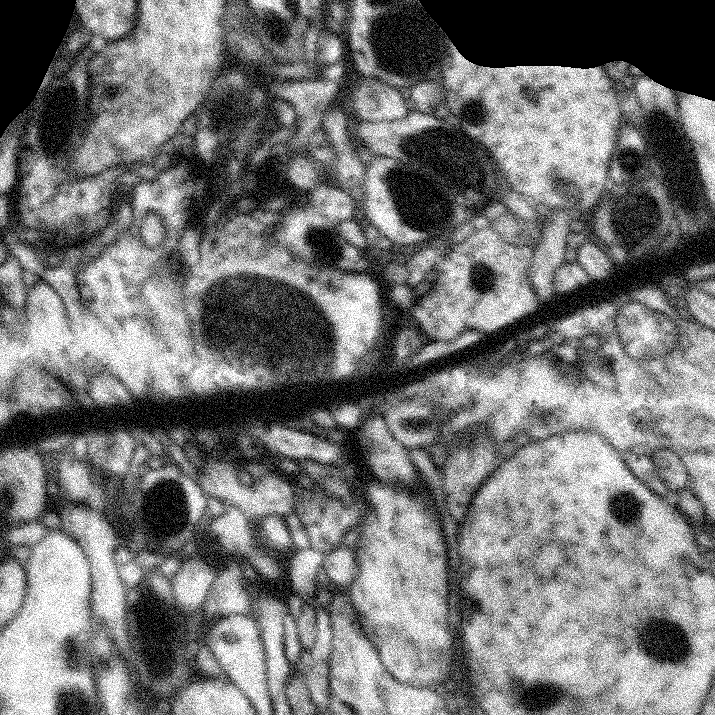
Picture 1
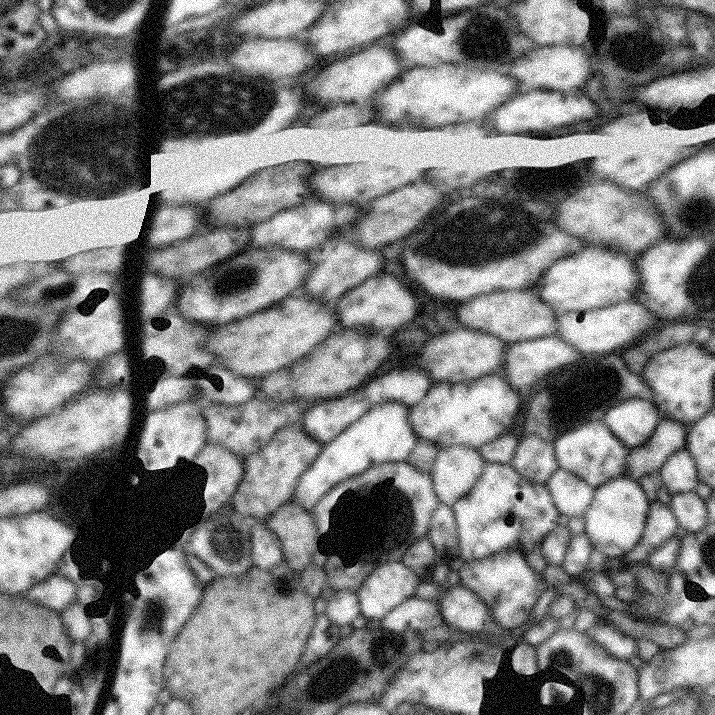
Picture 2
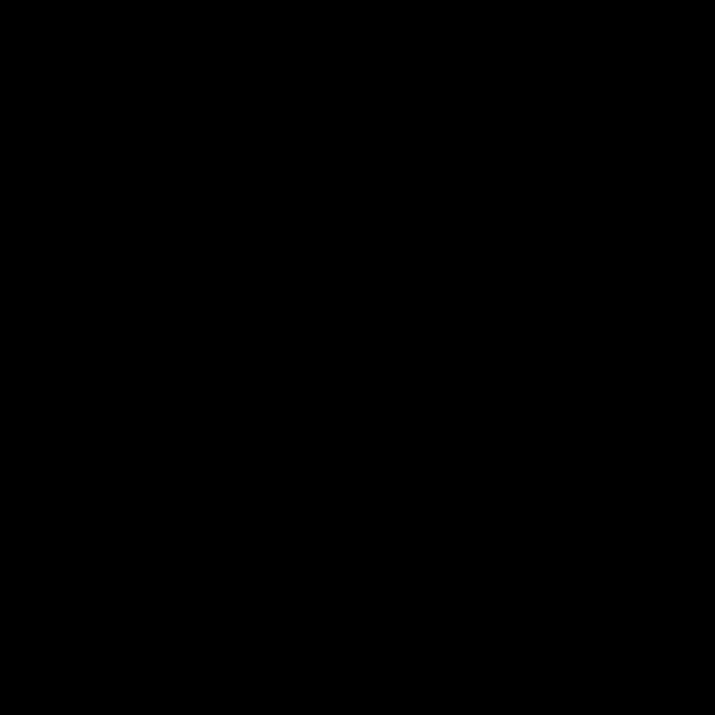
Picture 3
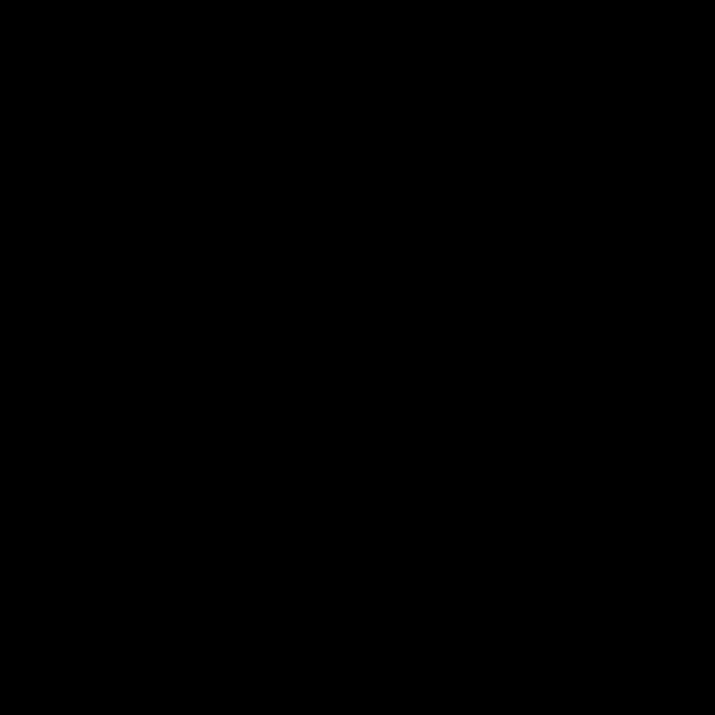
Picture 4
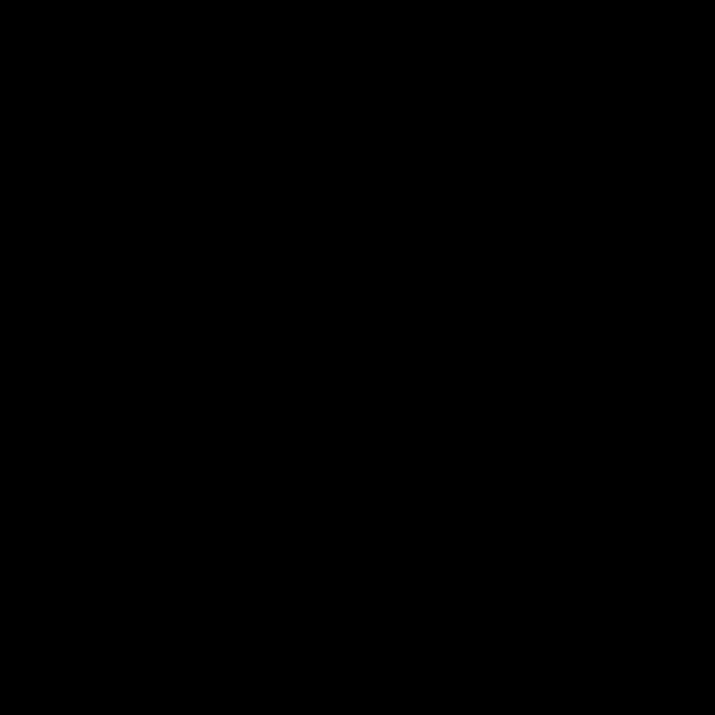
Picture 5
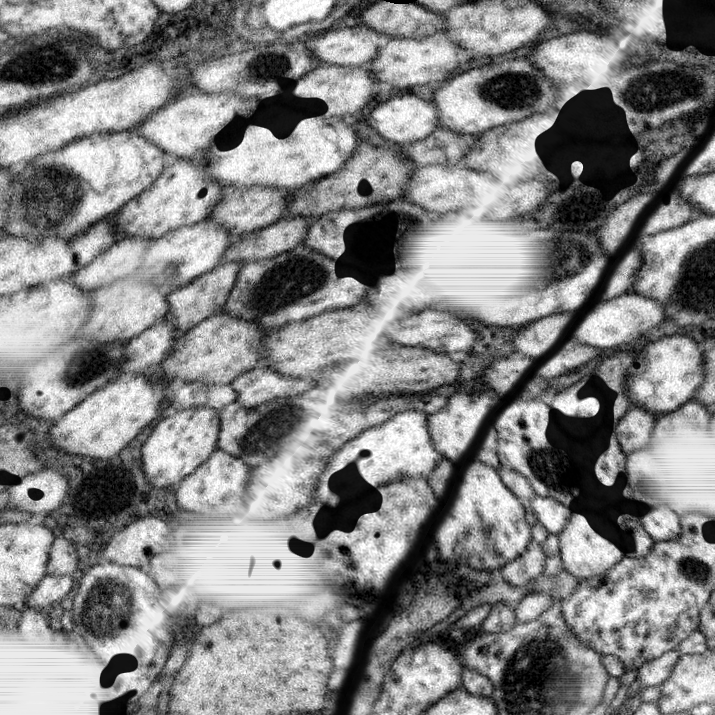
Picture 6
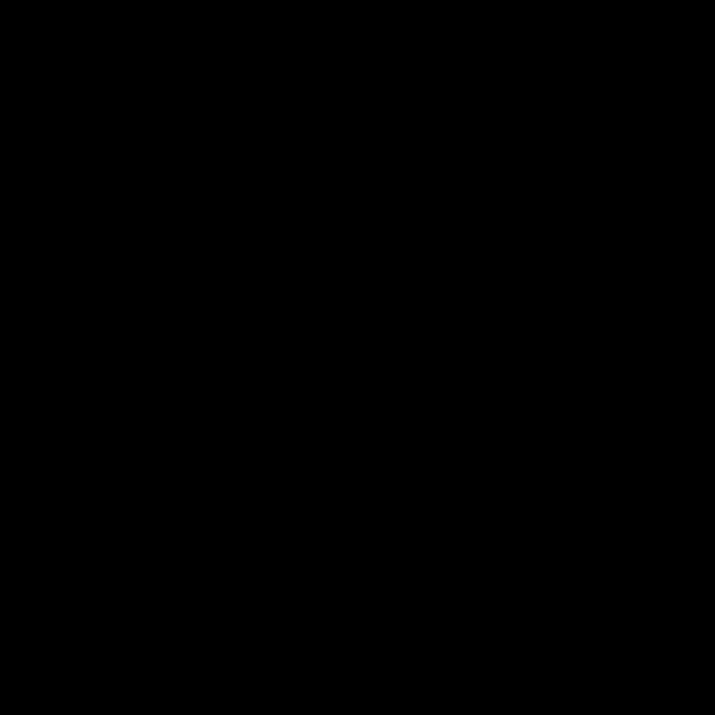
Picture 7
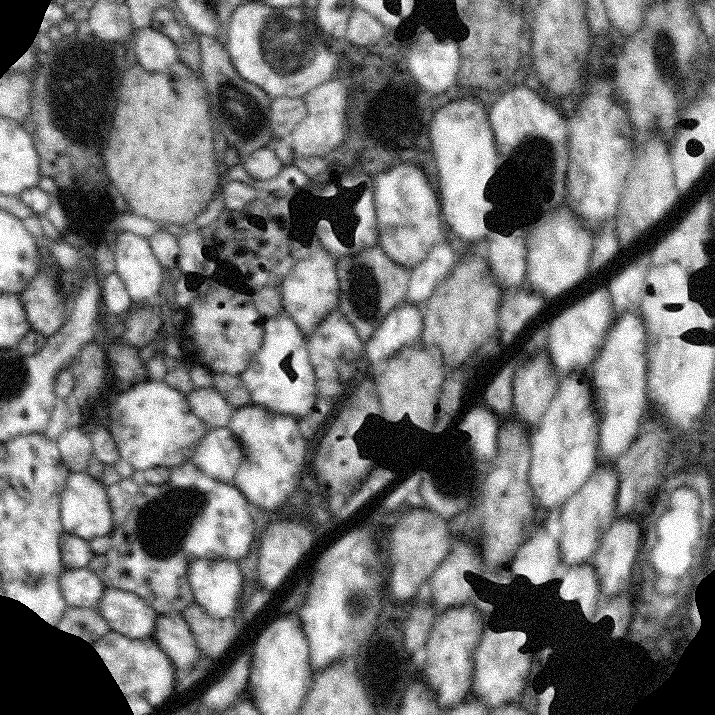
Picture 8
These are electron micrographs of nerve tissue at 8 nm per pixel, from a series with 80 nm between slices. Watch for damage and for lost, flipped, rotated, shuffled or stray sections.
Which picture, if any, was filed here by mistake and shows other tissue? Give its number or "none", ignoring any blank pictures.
1

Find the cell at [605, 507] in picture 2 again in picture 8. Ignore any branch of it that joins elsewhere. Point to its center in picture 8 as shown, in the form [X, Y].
[85, 511]

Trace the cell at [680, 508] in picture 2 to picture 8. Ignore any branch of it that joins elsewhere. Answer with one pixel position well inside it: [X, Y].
[83, 586]

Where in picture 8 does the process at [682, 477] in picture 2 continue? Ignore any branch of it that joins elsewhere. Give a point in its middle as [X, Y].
[124, 611]

